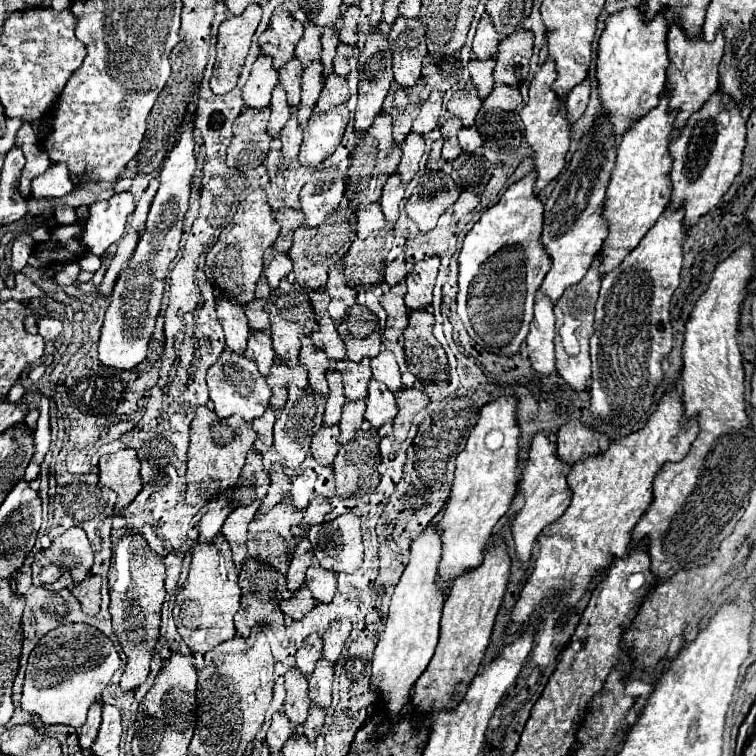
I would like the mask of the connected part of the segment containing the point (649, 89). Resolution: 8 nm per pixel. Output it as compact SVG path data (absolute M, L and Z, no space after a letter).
M625 7L605 21L605 31L597 47L597 81L603 113L613 123L613 133L623 133L633 117L641 117L653 105L667 83L667 29L669 11L661 11L653 21L647 21L641 7Z

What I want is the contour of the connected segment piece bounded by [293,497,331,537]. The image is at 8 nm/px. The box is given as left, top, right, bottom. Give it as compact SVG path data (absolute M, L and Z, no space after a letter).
M315 497L309 505L307 505L307 509L305 509L305 517L303 517L303 521L301 521L301 525L299 525L299 529L301 529L301 533L299 531L293 531L293 535L305 535L307 533L307 529L305 529L305 523L309 523L309 527L311 525L319 525L319 523L323 523L323 519L325 519L325 515L329 513L329 503L323 503L323 497Z

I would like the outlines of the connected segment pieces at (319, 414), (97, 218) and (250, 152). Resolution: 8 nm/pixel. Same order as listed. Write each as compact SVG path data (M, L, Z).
M289 387L289 399L285 409L279 413L275 427L273 427L273 447L283 459L283 465L289 469L299 467L305 457L309 455L309 445L311 439L317 435L321 429L323 421L323 411L325 411L325 397L311 393L309 389L299 389L299 387Z
M121 191L121 193L115 193L111 199L107 201L97 201L89 207L89 219L85 223L85 245L89 251L93 253L105 253L113 243L117 243L123 233L125 233L125 223L127 223L127 217L135 211L135 197L131 191Z
M269 107L243 109L233 123L233 139L227 147L227 165L235 169L253 169L267 157L271 137L267 135Z

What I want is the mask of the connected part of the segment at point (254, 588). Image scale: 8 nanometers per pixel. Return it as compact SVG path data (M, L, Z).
M247 559L245 565L239 571L239 587L241 587L241 607L235 615L235 629L239 637L247 639L249 629L257 623L267 623L267 627L283 639L285 635L285 625L283 625L283 613L279 609L281 599L289 599L291 593L285 587L285 575L279 575L273 567L265 567L265 563L255 563L253 559Z

